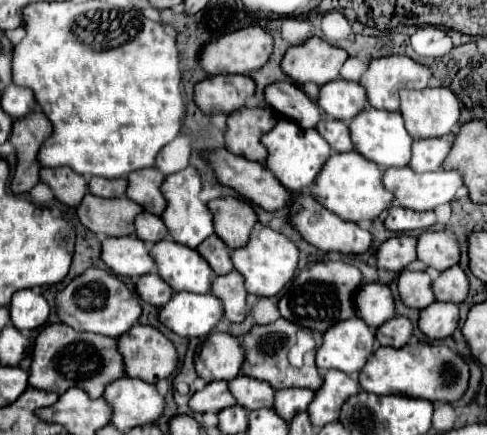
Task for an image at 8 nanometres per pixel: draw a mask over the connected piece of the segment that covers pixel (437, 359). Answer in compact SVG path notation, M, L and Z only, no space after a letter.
M411 342L403 348L379 346L367 360L367 366L363 366L359 384L365 392L377 396L401 394L411 398L425 398L429 402L457 402L469 388L469 366L447 344Z

